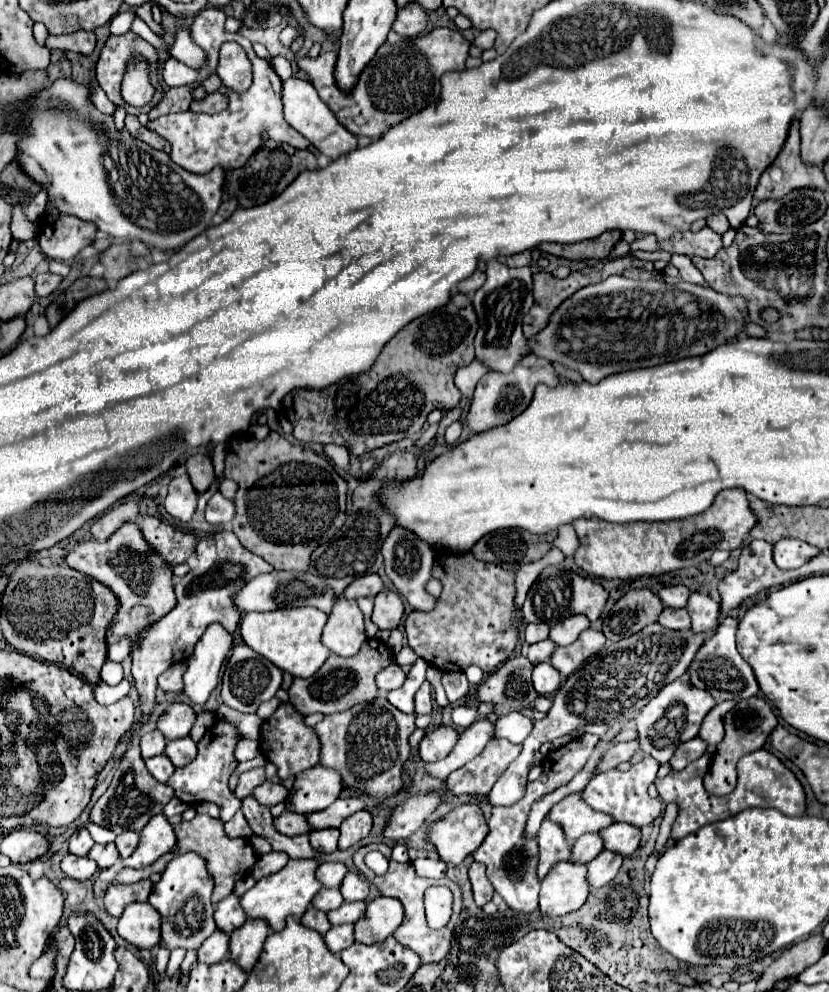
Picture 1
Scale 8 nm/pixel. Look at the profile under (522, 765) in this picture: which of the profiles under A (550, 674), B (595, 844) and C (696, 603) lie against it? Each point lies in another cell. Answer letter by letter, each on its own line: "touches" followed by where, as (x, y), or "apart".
A: touches (558, 688)
B: apart
C: touches (700, 633)

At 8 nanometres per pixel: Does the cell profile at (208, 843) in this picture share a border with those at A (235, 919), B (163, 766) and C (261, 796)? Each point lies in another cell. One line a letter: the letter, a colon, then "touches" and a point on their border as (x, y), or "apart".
A: touches (224, 898)
B: apart
C: apart

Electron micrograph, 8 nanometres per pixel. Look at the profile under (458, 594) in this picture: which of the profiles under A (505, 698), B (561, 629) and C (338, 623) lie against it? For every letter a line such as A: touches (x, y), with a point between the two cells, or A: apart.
A: touches (499, 665)
B: apart
C: apart

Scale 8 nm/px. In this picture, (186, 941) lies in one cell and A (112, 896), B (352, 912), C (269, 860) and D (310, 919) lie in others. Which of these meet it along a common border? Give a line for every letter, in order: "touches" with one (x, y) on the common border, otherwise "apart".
A: touches (150, 893)
B: apart
C: apart
D: apart

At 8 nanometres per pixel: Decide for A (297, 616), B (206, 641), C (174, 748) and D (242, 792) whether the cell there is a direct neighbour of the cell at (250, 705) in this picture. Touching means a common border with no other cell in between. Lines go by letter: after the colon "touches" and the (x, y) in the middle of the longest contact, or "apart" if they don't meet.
A: touches (261, 655)
B: touches (225, 662)
C: apart
D: apart

